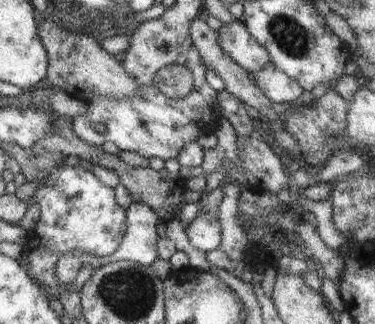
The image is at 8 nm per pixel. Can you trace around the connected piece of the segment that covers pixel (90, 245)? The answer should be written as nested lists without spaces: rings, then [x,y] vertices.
[[[81,165],[58,168],[57,174],[55,186],[47,186],[42,183],[37,188],[33,203],[39,205],[41,215],[36,228],[31,231],[28,230],[26,235],[27,247],[22,250],[19,257],[19,260],[24,258],[28,261],[29,270],[27,272],[29,277],[39,285],[43,285],[48,295],[54,298],[61,295],[59,288],[63,290],[71,289],[72,284],[72,281],[70,281],[70,283],[63,283],[63,285],[59,286],[54,272],[59,256],[71,250],[83,250],[96,256],[108,256],[113,254],[119,247],[126,232],[126,209],[117,204],[113,188],[104,185],[91,170],[82,168]]]

